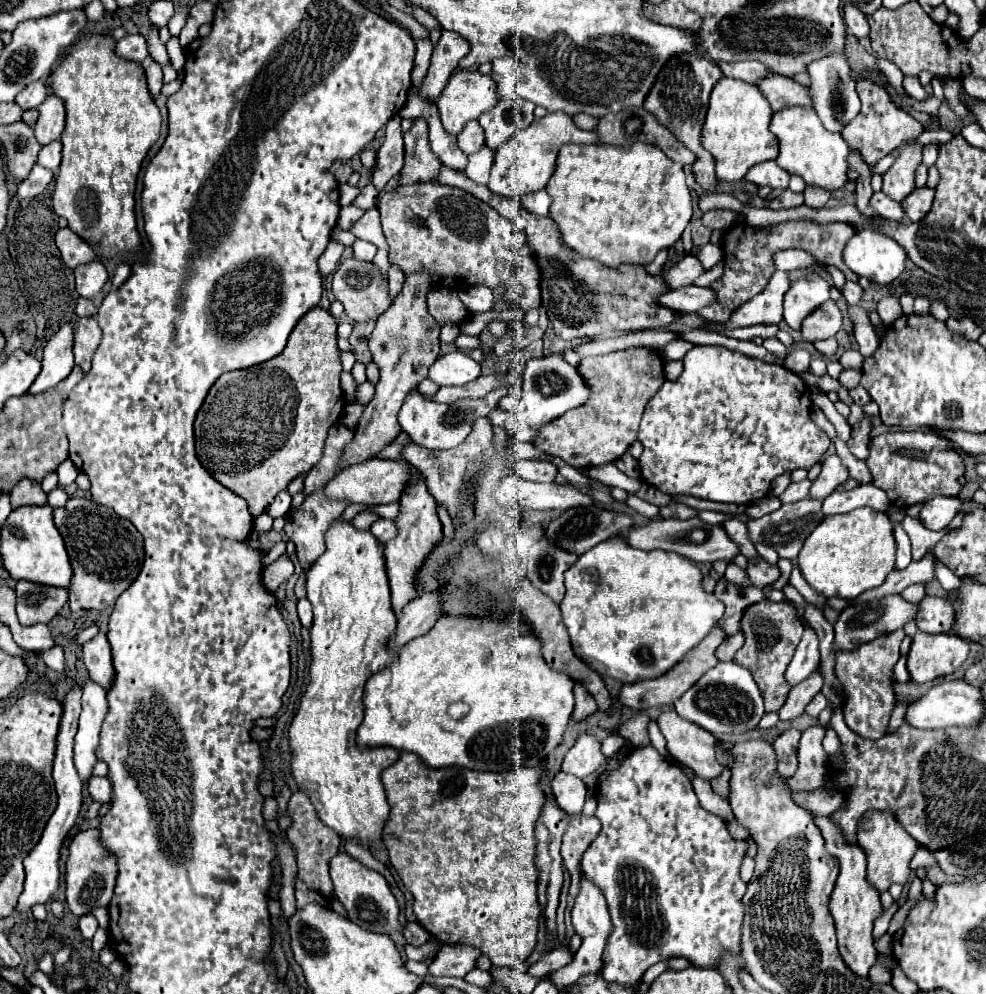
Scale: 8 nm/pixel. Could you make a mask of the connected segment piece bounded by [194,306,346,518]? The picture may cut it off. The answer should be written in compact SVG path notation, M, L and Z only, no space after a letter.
M316 306L300 318L280 356L264 362L264 366L260 364L246 370L226 372L210 388L194 422L198 460L208 468L212 478L248 502L254 518L266 512L276 494L286 490L296 476L306 474L320 460L326 434L336 422L340 422L346 406L340 390L340 372L342 364L336 320L328 310Z

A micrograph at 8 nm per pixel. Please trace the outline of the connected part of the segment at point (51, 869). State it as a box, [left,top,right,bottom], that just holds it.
[18,688,82,910]

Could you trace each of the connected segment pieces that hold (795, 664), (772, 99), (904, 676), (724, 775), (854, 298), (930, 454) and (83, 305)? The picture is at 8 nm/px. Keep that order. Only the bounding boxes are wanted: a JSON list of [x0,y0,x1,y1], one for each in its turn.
[[786,628,820,686],[758,74,812,112],[892,656,910,682],[710,766,731,796],[842,280,862,306],[866,432,964,508],[76,298,98,318]]

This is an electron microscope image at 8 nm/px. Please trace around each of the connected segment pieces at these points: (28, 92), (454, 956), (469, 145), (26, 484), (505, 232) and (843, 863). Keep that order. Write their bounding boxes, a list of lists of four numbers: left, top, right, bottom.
[[16,80,48,110],[429,944,480,978],[458,120,484,154],[10,478,46,510],[378,182,526,290],[812,814,882,978]]

